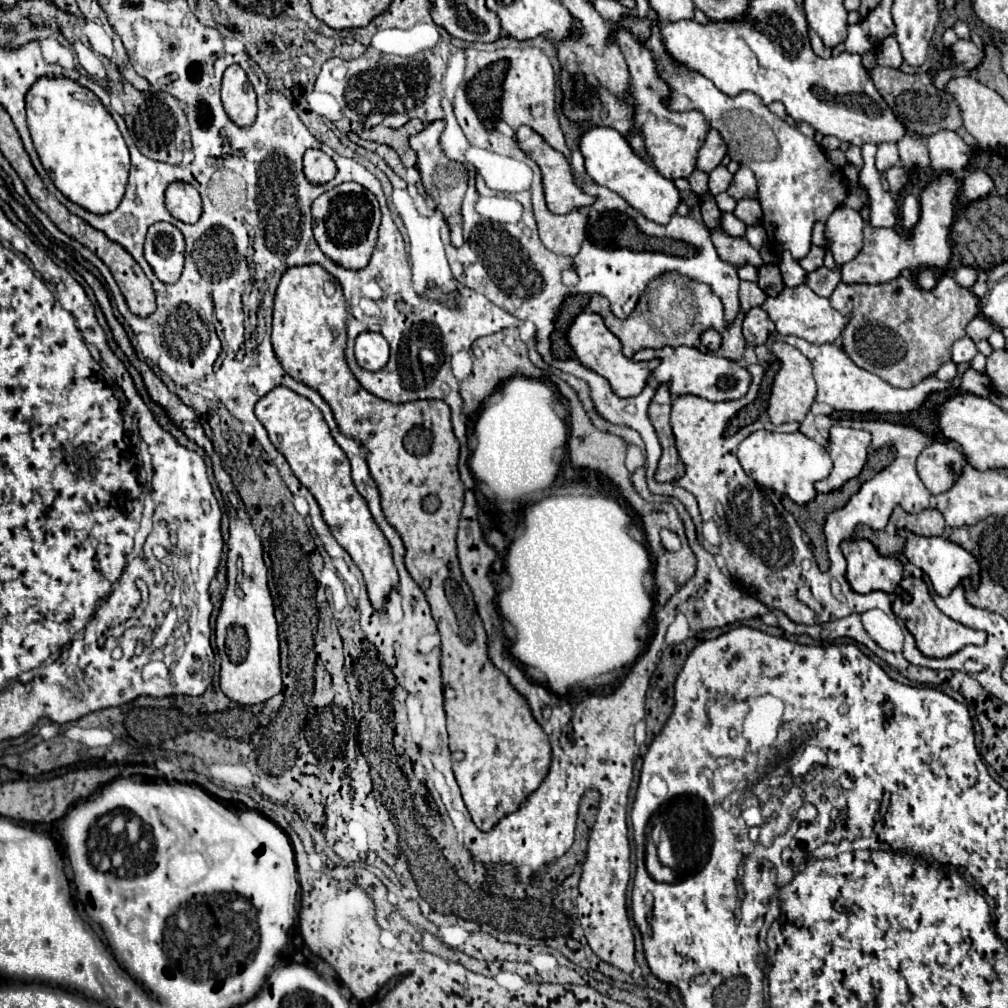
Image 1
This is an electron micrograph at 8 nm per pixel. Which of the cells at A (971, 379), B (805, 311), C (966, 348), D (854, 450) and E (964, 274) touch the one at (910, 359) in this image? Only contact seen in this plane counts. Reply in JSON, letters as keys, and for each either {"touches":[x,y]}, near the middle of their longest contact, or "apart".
{"A":"apart","B":{"touches":[843,315]},"C":{"touches":[953,344]},"D":"apart","E":{"touches":[959,283]}}

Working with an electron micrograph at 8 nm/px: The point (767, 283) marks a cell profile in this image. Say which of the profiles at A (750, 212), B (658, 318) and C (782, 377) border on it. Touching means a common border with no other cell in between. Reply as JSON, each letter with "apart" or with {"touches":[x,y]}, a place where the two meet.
{"A":"apart","B":{"touches":[762,289]},"C":"apart"}

